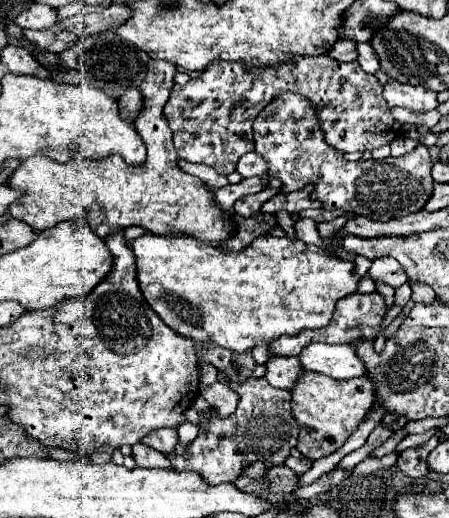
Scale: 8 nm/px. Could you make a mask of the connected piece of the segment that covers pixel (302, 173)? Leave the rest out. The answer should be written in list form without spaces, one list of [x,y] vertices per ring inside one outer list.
[[[283,92],[279,94],[253,124],[255,152],[267,160],[267,174],[283,182],[281,194],[305,188],[307,184],[317,186],[311,198],[321,200],[327,210],[343,210],[363,214],[377,222],[393,220],[409,212],[419,212],[431,196],[433,160],[425,144],[419,144],[413,152],[401,158],[385,160],[345,160],[343,152],[325,142],[325,134],[319,124],[319,110],[305,96]]]

